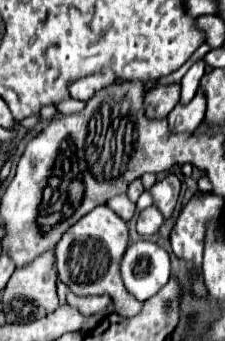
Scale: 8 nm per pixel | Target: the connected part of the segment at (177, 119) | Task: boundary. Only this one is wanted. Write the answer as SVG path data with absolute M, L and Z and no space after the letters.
M198 90L196 98L192 98L192 102L188 102L188 106L176 106L170 114L168 114L168 128L174 134L182 134L182 132L194 132L198 128L198 124L202 122L206 112L206 98L204 94Z

